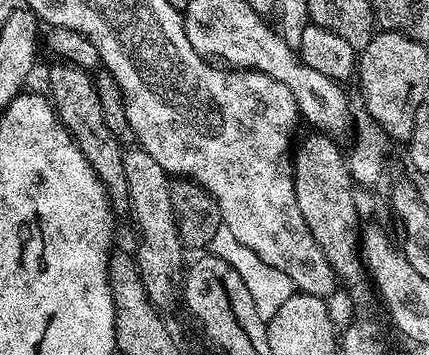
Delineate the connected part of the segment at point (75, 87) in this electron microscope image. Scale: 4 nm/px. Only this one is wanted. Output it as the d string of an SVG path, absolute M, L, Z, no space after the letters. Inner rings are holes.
M57 61L48 70L48 90L50 101L59 115L64 116L66 128L72 134L76 146L86 155L89 164L94 168L96 175L100 177L100 185L103 186L108 196L114 196L111 205L116 207L122 204L122 200L128 200L125 169L123 167L124 150L121 139L110 132L106 126L106 119L102 112L102 101L96 92L96 83L93 75L87 69L71 65L66 61Z

